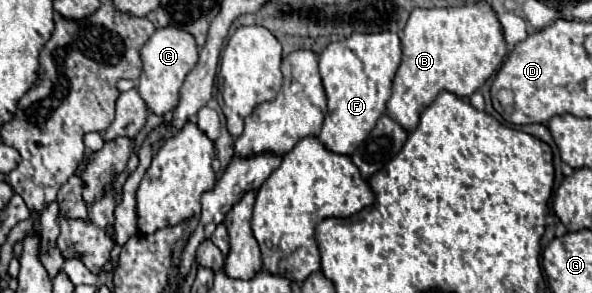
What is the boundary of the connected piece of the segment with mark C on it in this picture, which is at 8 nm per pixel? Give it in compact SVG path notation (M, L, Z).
M175 26L157 28L155 34L141 48L141 60L143 60L143 72L139 78L139 94L157 116L163 116L175 106L175 100L179 100L179 88L185 76L197 64L195 38L189 32L183 32L181 28Z

